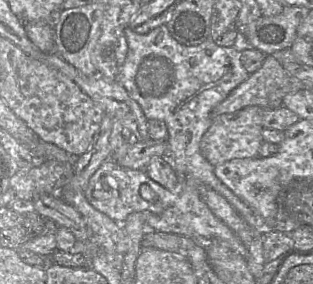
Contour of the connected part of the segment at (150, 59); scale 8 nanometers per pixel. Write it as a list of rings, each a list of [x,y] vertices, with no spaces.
[[[166,24],[146,34],[126,27],[124,34],[128,51],[117,81],[138,103],[147,120],[158,119],[166,124],[168,145],[162,157],[170,163],[170,156],[174,156],[176,162],[185,164],[196,179],[208,184],[235,206],[249,225],[261,227],[257,214],[215,176],[214,166],[200,152],[201,138],[212,124],[213,109],[250,75],[240,60],[241,44],[222,47],[207,39],[196,46],[185,46],[170,35]]]

